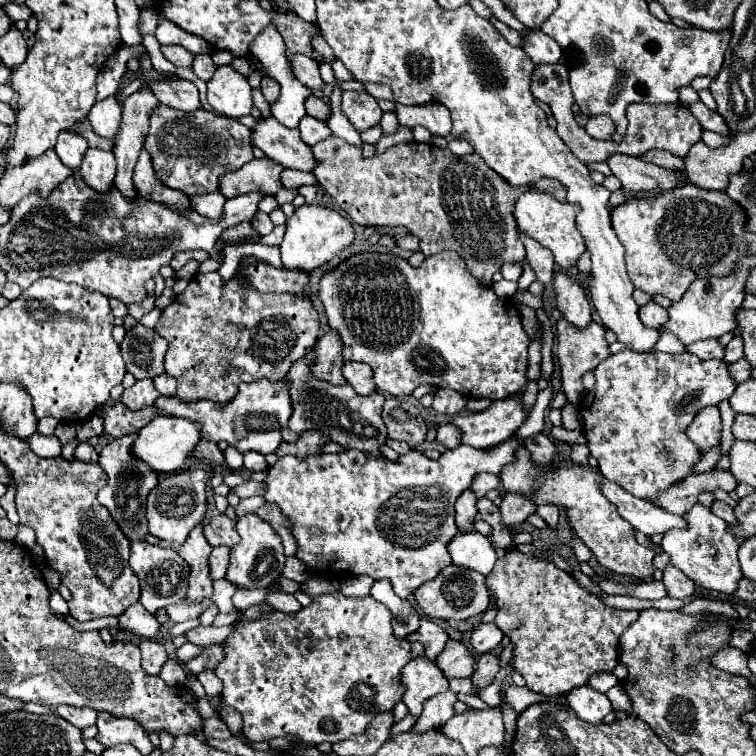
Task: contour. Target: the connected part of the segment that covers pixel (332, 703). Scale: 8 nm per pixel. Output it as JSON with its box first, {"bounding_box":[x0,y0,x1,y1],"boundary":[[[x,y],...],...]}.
{"bounding_box":[215,591,423,745],"boundary":[[[341,591],[335,593],[323,593],[311,597],[311,605],[299,609],[297,613],[281,613],[281,611],[271,611],[267,617],[259,619],[241,619],[235,623],[235,631],[225,639],[223,643],[223,659],[215,667],[215,675],[223,681],[223,701],[231,707],[235,707],[243,715],[243,733],[247,735],[249,741],[269,741],[273,737],[283,737],[287,741],[303,741],[303,743],[313,743],[319,745],[323,741],[337,743],[343,741],[351,735],[359,735],[367,729],[367,723],[379,713],[379,711],[389,711],[395,707],[395,703],[403,697],[405,685],[401,683],[401,669],[415,657],[423,655],[423,643],[419,641],[409,641],[409,639],[399,639],[391,631],[391,611],[377,603],[371,597],[347,597]]]}

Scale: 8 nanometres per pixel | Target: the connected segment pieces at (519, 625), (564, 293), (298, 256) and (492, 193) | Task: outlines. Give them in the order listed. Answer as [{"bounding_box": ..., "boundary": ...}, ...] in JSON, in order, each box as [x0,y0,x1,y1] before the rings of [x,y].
[{"bounding_box":[487,549,639,697],"boundary":[[[511,549],[505,553],[505,557],[499,557],[491,575],[487,575],[487,587],[497,597],[499,613],[495,617],[497,627],[511,637],[511,643],[515,645],[515,663],[513,667],[527,677],[529,687],[537,687],[537,693],[549,695],[549,697],[561,697],[567,695],[575,687],[583,687],[589,683],[589,677],[601,671],[613,671],[619,663],[617,659],[617,643],[621,633],[637,621],[639,611],[623,611],[607,607],[599,595],[587,591],[581,587],[581,583],[567,571],[557,569],[549,561],[541,559],[529,559],[517,549]]]},{"bounding_box":[553,271,591,327],"boundary":[[[557,271],[553,275],[553,285],[555,285],[557,309],[563,313],[563,317],[577,327],[585,327],[591,321],[591,307],[579,283],[567,273]]]},{"bounding_box":[281,205,355,273],"boundary":[[[301,205],[287,219],[287,233],[281,243],[281,261],[285,269],[303,269],[305,273],[321,267],[325,261],[333,259],[341,249],[345,249],[353,241],[355,233],[351,223],[341,217],[333,209],[325,209],[319,205]]]},{"bounding_box":[313,135,527,281],"boundary":[[[329,135],[313,147],[313,155],[321,161],[313,171],[317,181],[335,199],[335,203],[359,225],[403,225],[415,237],[419,237],[419,249],[425,255],[439,251],[455,251],[463,257],[471,275],[483,281],[491,281],[493,273],[501,271],[505,263],[521,263],[525,259],[525,247],[517,239],[517,225],[513,217],[513,205],[527,187],[507,187],[495,171],[491,171],[481,155],[453,155],[429,143],[405,143],[393,145],[381,155],[363,157],[361,147],[349,145],[347,141]]]}]

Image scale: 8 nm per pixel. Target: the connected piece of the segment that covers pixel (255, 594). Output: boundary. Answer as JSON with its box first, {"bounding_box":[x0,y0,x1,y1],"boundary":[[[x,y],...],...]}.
{"bounding_box":[233,589,265,611],"boundary":[[[239,589],[235,595],[233,595],[233,605],[239,609],[239,611],[245,611],[247,607],[253,607],[257,603],[263,603],[265,599],[265,589]]]}

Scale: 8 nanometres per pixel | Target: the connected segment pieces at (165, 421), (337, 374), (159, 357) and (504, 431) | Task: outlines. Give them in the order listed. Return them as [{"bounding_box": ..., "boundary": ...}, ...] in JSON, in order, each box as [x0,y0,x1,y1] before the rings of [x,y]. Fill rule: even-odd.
[{"bounding_box":[131,415,201,473],"boundary":[[[159,415],[149,425],[139,429],[139,435],[131,451],[133,455],[149,463],[149,467],[155,467],[155,471],[169,473],[169,471],[177,471],[185,463],[185,459],[191,455],[191,451],[199,443],[199,439],[201,439],[201,427],[197,421],[183,419],[183,417],[171,417],[171,415],[163,415],[163,417]]]},{"bounding_box":[309,331,347,385],"boundary":[[[335,331],[325,333],[315,343],[315,361],[309,365],[311,375],[319,381],[327,381],[333,385],[347,385],[343,377],[343,357],[341,357],[341,343]]]},{"bounding_box":[121,323,167,379],"boundary":[[[135,323],[133,327],[127,329],[125,333],[125,339],[121,343],[121,355],[123,355],[123,361],[127,365],[127,371],[135,375],[135,379],[147,379],[147,377],[155,377],[159,373],[163,373],[163,357],[165,357],[165,351],[167,351],[167,341],[163,337],[157,335],[155,329],[151,327],[145,327],[141,323]]]},{"bounding_box":[453,391,529,447],"boundary":[[[525,391],[493,401],[481,413],[467,413],[453,419],[453,423],[461,429],[461,443],[471,447],[493,447],[495,443],[503,443],[509,439],[527,419],[529,411],[523,405]]]}]

